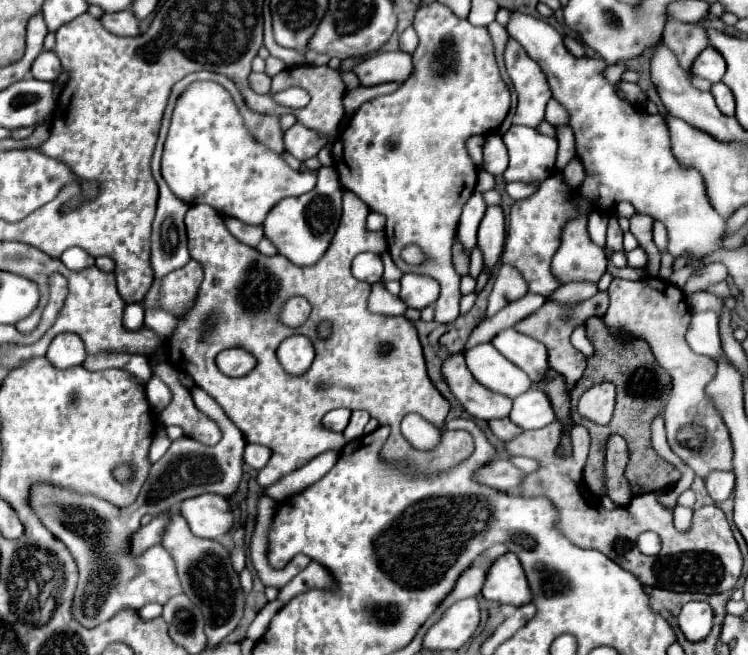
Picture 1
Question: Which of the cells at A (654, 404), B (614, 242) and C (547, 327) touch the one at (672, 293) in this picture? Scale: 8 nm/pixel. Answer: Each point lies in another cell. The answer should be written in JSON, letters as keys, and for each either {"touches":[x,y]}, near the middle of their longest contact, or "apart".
{"A":{"touches":[660,367]},"B":"apart","C":{"touches":[608,303]}}

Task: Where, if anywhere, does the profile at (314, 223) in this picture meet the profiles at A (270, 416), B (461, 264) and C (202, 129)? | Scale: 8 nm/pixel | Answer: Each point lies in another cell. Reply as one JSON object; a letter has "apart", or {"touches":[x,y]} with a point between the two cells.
{"A":{"touches":[327,247]},"B":"apart","C":{"touches":[281,199]}}

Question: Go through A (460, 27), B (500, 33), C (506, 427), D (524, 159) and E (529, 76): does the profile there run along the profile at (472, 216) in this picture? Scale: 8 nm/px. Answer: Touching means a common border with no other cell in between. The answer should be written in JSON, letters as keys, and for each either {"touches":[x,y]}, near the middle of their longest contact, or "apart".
{"A":{"touches":[460,215]},"B":"apart","C":"apart","D":"apart","E":"apart"}

